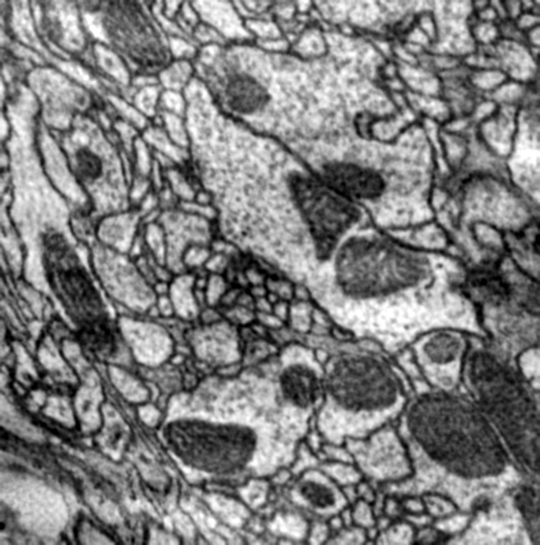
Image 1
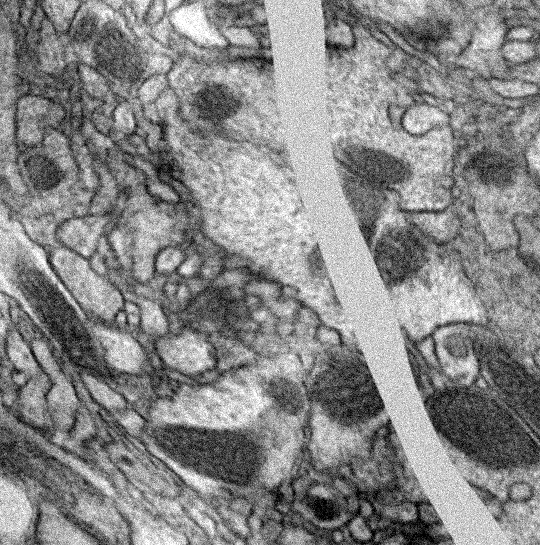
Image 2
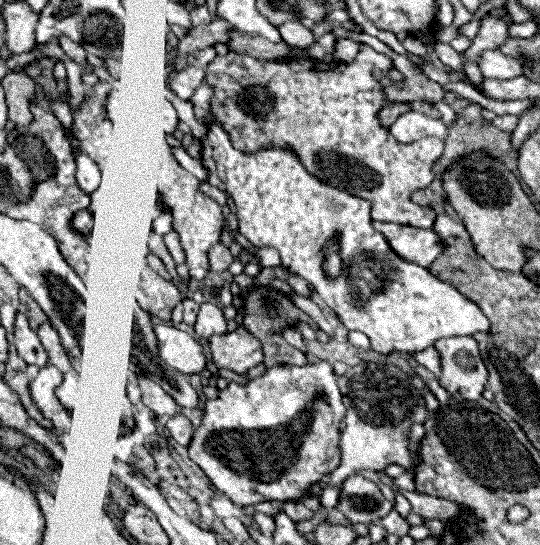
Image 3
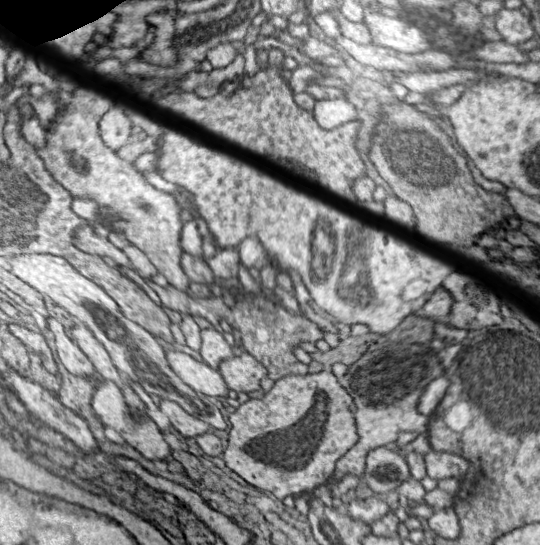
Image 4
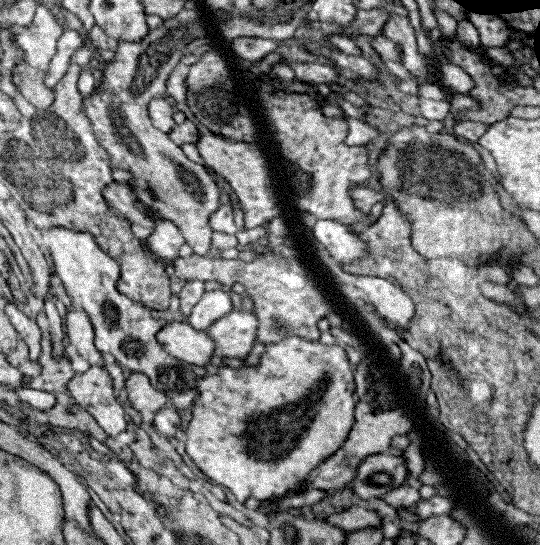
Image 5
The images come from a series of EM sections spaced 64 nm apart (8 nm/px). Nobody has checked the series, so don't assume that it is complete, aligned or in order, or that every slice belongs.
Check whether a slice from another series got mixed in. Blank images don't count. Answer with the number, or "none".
none

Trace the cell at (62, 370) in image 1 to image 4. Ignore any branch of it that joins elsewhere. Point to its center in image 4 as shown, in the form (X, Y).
(73, 358)

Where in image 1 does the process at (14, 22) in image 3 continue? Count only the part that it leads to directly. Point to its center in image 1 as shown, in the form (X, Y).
(63, 10)

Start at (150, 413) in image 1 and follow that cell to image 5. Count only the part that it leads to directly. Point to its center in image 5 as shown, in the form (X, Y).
(167, 421)

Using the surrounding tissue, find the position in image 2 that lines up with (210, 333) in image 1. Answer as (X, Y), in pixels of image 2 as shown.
(176, 341)

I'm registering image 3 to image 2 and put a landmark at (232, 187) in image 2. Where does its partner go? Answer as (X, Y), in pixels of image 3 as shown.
(264, 186)

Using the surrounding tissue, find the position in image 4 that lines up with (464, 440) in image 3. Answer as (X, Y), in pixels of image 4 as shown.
(493, 370)

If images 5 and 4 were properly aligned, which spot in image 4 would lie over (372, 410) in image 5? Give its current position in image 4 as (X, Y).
(372, 413)

